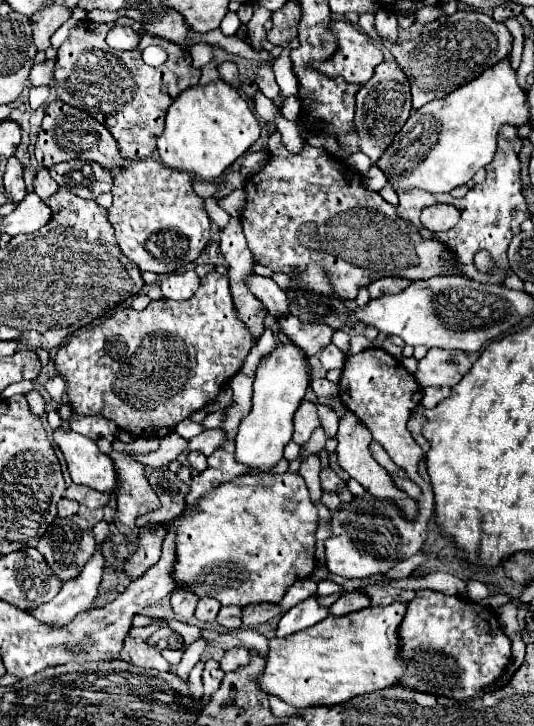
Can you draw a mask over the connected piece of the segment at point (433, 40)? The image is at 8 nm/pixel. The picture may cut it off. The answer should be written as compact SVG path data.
M456 11L446 19L446 23L438 25L430 33L418 35L414 41L406 43L384 43L396 57L404 75L408 77L412 89L412 105L414 109L422 107L432 99L440 99L464 83L476 79L484 69L492 67L500 59L510 55L512 35L510 31L494 21L490 15L480 11Z

